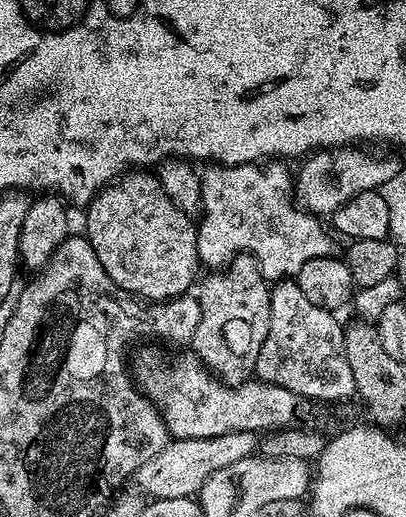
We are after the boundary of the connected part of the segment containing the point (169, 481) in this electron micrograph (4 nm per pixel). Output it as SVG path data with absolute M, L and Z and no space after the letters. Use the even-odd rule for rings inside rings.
M237 431L224 433L216 437L196 437L195 439L171 438L152 461L144 461L140 469L132 476L132 483L143 496L156 499L189 499L197 496L202 482L216 469L224 469L224 465L232 465L232 461L240 461L244 457L255 454L260 439L253 431Z

